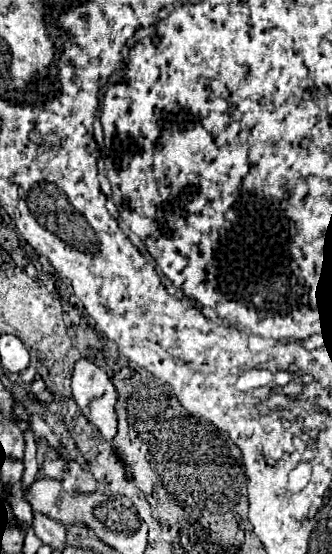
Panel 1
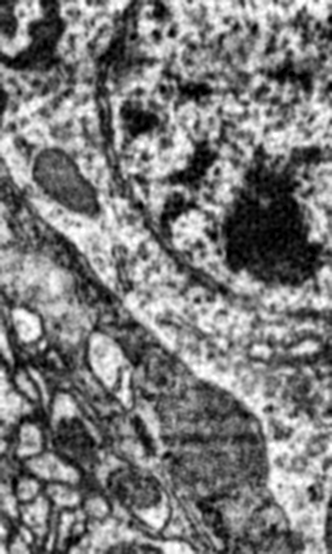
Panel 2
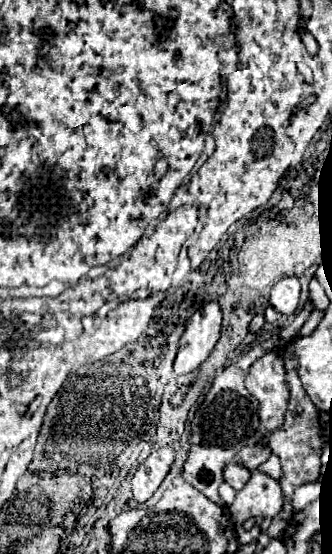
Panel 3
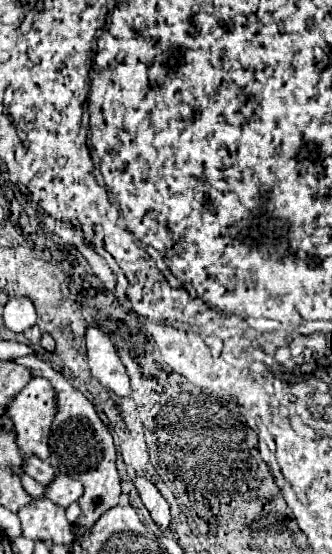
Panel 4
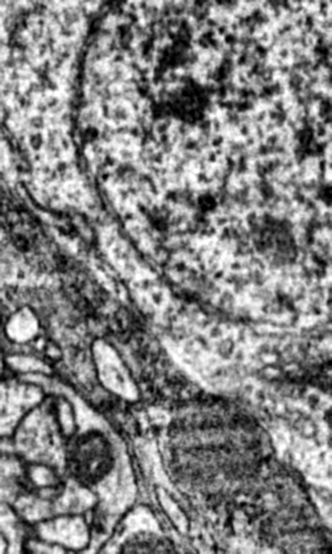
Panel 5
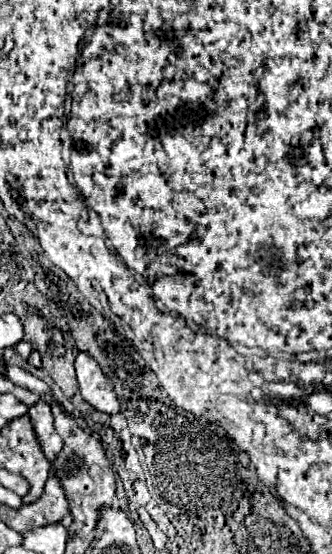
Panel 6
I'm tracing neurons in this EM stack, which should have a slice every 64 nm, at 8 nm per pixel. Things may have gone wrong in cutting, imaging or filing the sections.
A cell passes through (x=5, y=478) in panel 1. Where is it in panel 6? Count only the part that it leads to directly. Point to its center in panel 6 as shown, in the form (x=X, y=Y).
(x=16, y=449)

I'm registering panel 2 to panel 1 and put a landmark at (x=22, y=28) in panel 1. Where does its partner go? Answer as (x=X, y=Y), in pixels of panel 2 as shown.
(x=30, y=3)

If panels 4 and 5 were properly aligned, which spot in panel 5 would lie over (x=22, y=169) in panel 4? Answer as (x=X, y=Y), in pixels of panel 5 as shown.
(x=21, y=183)

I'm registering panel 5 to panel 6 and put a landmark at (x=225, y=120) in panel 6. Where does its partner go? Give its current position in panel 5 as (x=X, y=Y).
(x=231, y=102)

